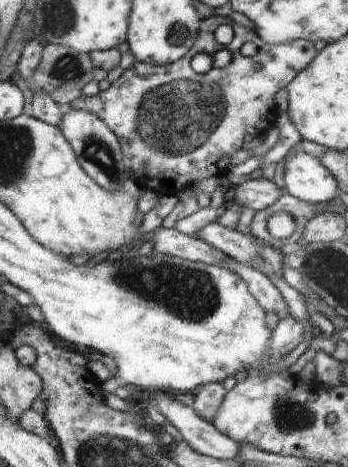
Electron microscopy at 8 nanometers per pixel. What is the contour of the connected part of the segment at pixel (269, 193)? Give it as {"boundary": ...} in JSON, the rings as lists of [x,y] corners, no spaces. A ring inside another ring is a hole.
{"boundary":[[[255,175],[247,182],[234,186],[229,197],[241,207],[247,206],[259,211],[275,204],[284,192],[284,188],[279,188],[274,180],[258,178]]]}

